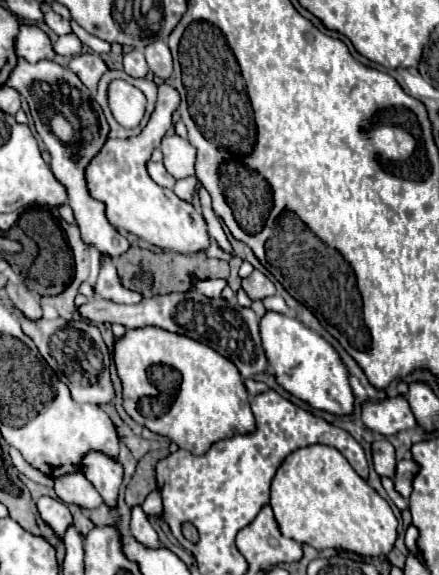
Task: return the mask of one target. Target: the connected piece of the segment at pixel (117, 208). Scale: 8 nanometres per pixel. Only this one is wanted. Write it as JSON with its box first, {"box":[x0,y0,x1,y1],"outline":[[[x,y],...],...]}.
{"box":[86,83,210,255],"outline":[[[162,83],[158,87],[156,109],[150,115],[150,121],[142,129],[142,133],[128,139],[108,139],[102,151],[88,165],[86,181],[90,195],[106,203],[106,217],[116,229],[126,229],[128,233],[160,249],[174,251],[180,255],[194,255],[210,247],[208,225],[202,213],[198,213],[192,203],[178,199],[172,189],[156,185],[146,171],[146,163],[150,161],[152,151],[160,145],[162,137],[172,125],[172,113],[178,107],[178,101],[180,97],[176,89],[168,83]]]}

